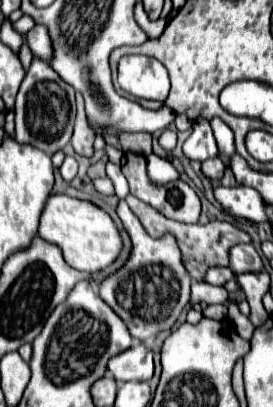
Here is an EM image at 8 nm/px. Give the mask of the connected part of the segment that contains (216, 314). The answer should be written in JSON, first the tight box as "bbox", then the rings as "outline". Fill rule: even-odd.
{"bbox":[202,305,228,321],"outline":[[[206,305],[206,307],[202,309],[202,315],[204,315],[204,317],[210,317],[210,319],[218,319],[218,321],[226,319],[226,313],[228,313],[226,305]]]}

